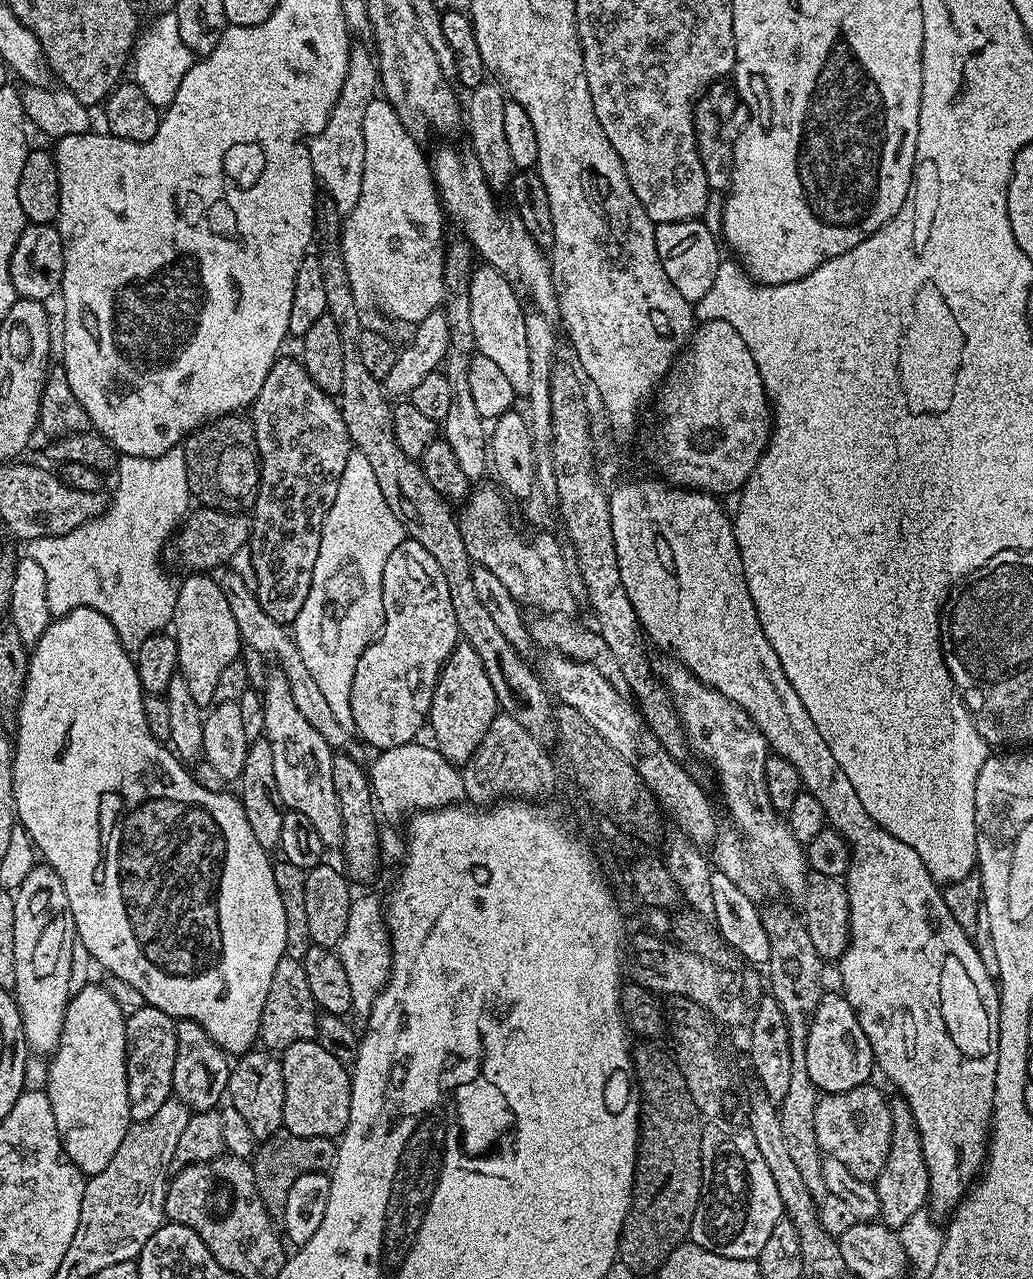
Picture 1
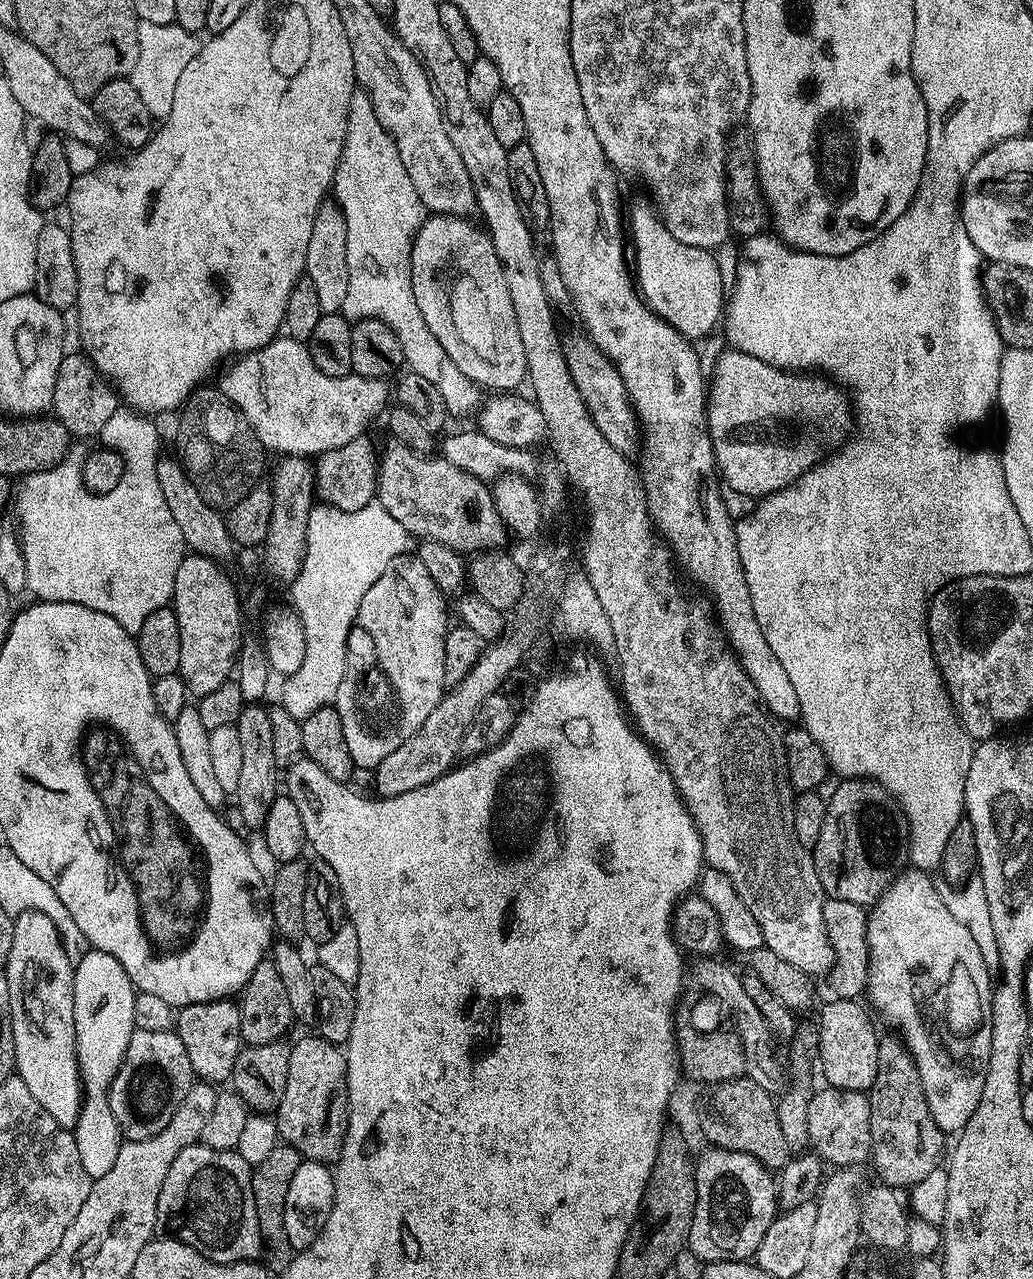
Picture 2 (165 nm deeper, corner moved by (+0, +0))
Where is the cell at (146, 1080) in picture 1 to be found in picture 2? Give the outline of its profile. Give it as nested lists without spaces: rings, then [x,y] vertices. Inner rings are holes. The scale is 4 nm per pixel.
[[[137,1028],[108,1091],[110,1111],[114,1114],[114,1122],[118,1122],[121,1137],[142,1142],[154,1138],[154,1134],[162,1134],[162,1130],[170,1126],[170,1118],[174,1118],[174,1112],[182,1106],[186,1094],[190,1094],[193,1083],[190,1058],[176,1031]]]

